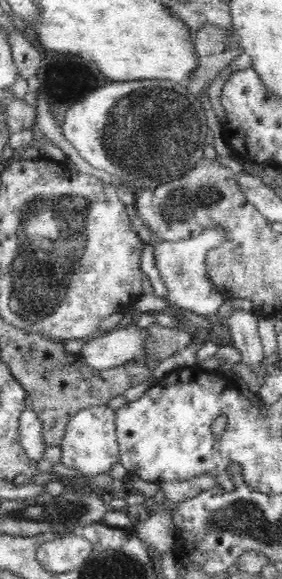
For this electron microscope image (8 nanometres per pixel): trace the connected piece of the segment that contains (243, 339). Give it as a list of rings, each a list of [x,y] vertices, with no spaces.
[[[236,308],[226,319],[231,332],[232,344],[240,352],[241,362],[253,370],[256,370],[266,357],[258,332],[258,320],[261,317],[262,314],[254,310],[248,312]]]

